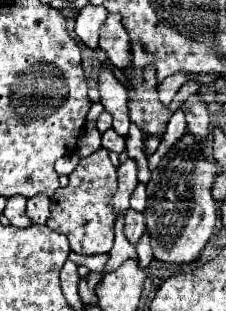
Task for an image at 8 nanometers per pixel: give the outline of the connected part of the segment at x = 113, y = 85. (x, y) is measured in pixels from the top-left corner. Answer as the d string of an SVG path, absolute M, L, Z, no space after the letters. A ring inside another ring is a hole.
M97 48L97 60L103 66L103 72L99 74L99 94L101 94L101 104L105 106L107 112L113 116L113 128L117 134L127 136L129 130L129 118L127 118L127 90L125 86L113 76L113 72L107 68L107 54Z

